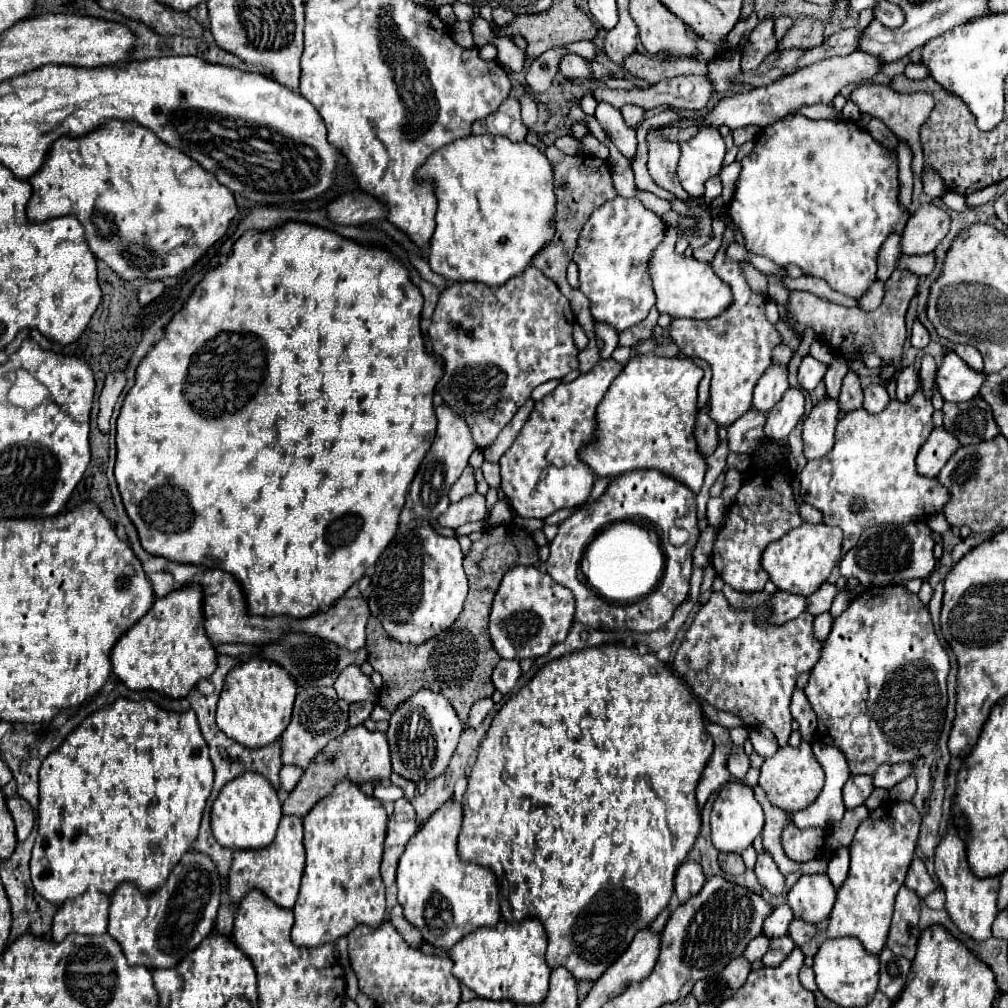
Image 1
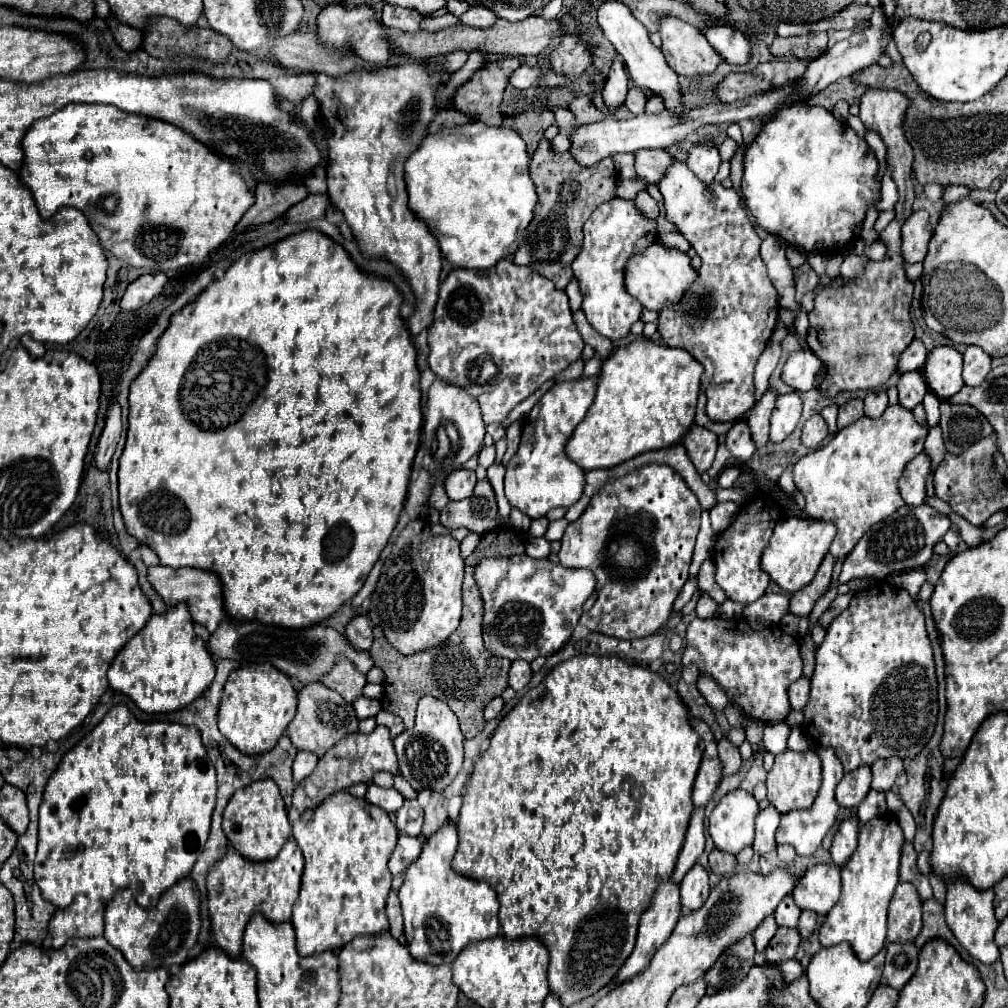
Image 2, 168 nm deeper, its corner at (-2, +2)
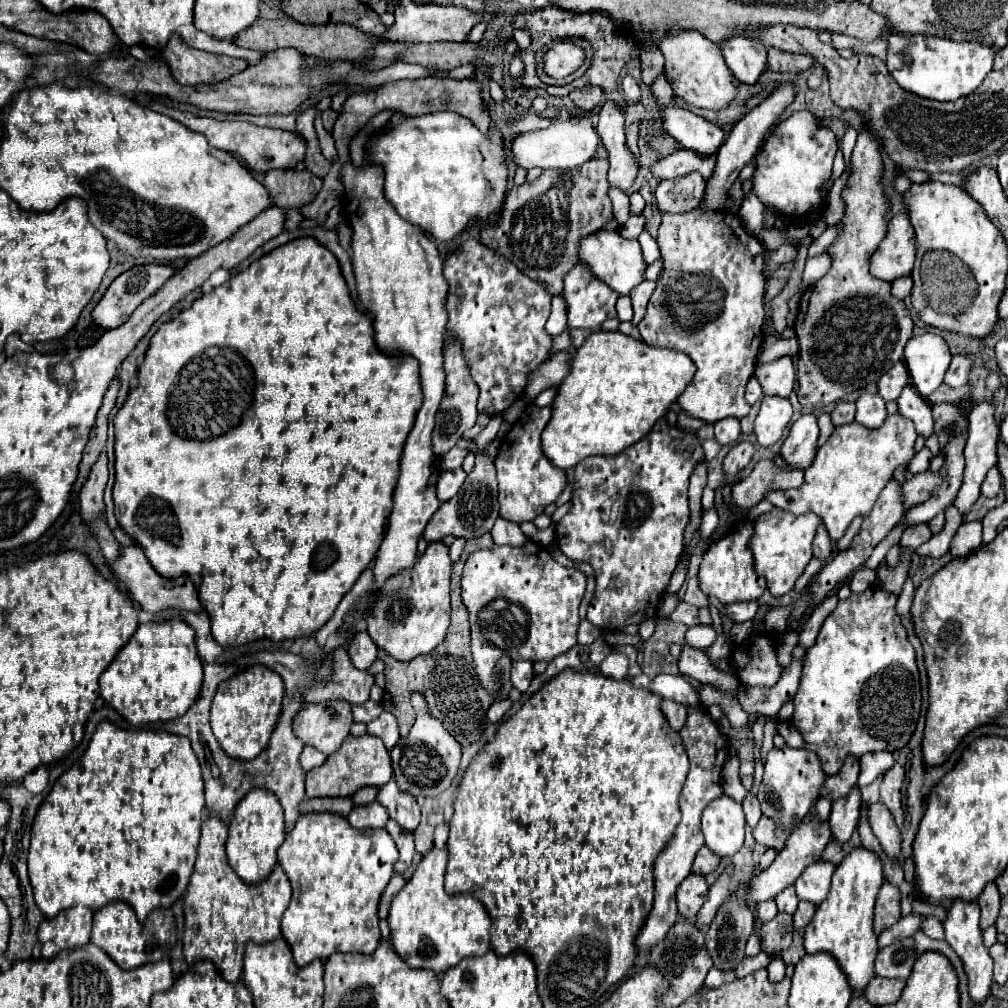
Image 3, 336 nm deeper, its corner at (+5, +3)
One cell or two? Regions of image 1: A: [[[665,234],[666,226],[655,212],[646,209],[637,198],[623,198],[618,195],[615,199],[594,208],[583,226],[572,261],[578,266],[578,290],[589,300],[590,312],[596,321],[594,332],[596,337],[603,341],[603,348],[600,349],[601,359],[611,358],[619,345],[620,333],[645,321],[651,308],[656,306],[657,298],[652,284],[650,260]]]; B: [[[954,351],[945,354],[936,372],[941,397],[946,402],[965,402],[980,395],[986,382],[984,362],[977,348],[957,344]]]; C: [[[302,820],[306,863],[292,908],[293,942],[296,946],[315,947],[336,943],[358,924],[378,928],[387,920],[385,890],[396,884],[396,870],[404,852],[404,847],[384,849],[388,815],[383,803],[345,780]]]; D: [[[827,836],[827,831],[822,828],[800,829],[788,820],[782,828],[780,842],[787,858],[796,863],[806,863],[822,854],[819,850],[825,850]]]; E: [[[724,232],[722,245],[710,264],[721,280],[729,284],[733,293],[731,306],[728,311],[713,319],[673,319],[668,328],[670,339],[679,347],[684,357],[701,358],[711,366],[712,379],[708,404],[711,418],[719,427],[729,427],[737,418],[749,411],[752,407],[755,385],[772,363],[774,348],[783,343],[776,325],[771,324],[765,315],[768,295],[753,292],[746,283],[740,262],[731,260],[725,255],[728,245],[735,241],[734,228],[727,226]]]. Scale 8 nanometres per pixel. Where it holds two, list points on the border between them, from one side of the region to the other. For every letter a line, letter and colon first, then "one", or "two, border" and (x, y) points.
A: two, border (596, 321), (608, 323), (620, 332)
B: two, border (953, 351), (969, 366), (983, 371)
C: two, border (384, 849), (379, 872), (382, 883), (386, 886)
D: one
E: one

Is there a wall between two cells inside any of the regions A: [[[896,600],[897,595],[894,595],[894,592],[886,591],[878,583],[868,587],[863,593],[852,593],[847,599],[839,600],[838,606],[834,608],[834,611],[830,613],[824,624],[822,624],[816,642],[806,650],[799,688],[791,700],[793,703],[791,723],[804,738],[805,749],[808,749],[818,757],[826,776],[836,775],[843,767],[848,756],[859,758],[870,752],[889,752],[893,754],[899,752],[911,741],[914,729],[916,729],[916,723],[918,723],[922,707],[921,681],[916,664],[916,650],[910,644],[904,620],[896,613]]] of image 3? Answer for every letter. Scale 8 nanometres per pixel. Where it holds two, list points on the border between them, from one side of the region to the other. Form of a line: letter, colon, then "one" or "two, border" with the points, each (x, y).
A: one

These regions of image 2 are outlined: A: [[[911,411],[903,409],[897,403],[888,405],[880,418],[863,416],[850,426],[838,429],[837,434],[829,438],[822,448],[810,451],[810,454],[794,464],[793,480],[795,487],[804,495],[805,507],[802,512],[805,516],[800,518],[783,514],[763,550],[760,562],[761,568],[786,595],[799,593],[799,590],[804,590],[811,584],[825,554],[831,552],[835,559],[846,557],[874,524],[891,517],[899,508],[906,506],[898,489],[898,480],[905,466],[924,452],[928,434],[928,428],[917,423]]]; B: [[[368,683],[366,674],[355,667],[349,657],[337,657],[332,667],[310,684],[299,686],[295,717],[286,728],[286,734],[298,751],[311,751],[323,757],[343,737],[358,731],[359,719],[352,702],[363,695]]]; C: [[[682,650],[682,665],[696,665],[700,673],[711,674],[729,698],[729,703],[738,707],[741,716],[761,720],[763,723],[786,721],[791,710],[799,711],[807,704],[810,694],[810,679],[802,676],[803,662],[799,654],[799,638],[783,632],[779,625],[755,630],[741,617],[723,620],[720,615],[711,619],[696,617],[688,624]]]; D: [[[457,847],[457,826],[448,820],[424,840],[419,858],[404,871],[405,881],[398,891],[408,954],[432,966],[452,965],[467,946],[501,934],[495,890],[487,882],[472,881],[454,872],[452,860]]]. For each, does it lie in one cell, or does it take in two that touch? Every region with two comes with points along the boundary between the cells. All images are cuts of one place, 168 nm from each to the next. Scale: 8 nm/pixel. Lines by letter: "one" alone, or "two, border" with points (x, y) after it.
A: two, border (805, 516), (813, 519), (827, 520), (835, 526), (834, 536), (828, 551)
B: two, border (317, 679), (321, 684), (337, 692), (351, 703)
C: two, border (801, 674), (786, 690), (791, 709)
D: one

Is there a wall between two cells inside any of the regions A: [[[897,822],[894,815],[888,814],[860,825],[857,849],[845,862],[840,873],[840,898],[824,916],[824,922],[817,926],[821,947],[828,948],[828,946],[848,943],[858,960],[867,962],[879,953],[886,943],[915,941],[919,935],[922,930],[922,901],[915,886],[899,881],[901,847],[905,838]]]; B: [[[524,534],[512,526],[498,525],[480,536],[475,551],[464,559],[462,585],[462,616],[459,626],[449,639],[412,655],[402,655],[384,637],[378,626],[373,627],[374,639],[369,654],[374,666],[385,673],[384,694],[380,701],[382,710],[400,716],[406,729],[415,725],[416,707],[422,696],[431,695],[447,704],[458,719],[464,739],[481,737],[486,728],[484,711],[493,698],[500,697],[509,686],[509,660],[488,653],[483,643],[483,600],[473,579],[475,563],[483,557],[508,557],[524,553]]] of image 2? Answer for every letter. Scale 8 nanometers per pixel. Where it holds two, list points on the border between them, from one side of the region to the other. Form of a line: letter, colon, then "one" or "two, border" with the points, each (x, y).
A: two, border (900, 882), (894, 888), (887, 906), (886, 942)
B: one

